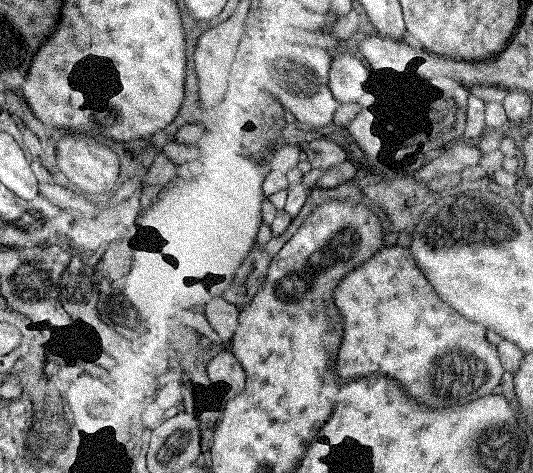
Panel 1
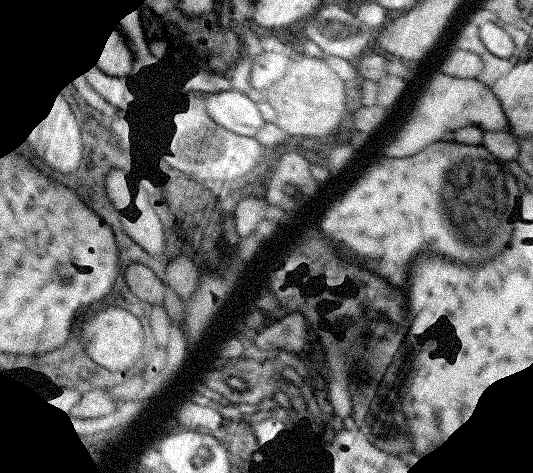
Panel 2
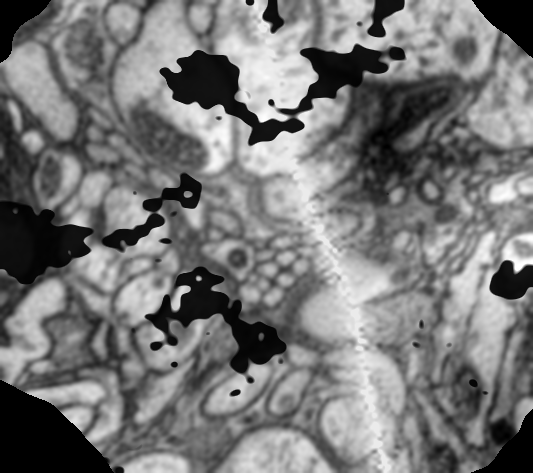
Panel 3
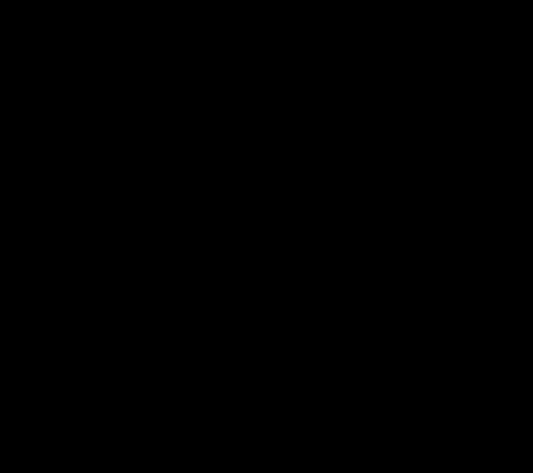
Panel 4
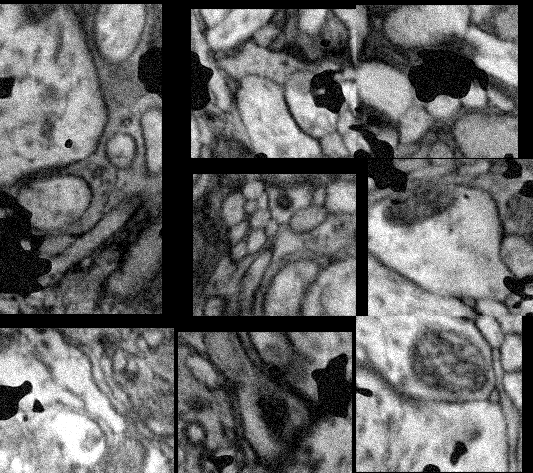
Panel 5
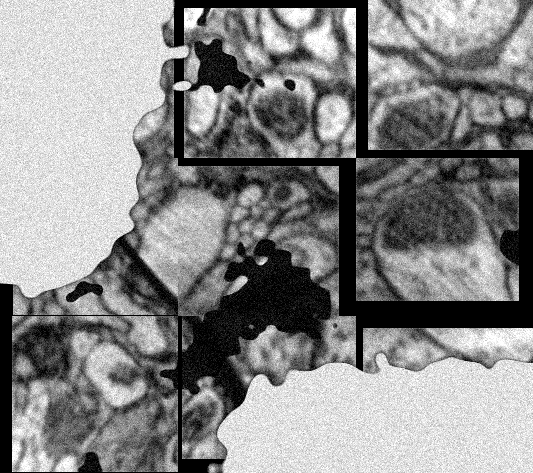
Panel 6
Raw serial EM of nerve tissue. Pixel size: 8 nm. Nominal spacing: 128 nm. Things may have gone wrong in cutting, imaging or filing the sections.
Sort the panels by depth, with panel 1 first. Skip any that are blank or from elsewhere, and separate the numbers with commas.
1, 6, 2, 3, 5

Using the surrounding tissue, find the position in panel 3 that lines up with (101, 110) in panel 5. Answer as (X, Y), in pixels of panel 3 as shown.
(249, 447)

